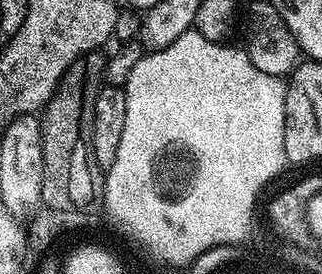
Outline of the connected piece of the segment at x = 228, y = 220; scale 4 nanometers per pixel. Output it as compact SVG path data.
M192 31L181 35L181 39L173 39L169 47L147 51L129 72L125 84L127 106L125 107L125 131L121 131L121 143L117 143L117 159L113 159L110 184L107 190L108 204L111 212L124 224L130 225L135 233L151 233L151 225L155 225L155 233L159 233L159 225L163 225L163 233L175 233L175 225L183 225L183 237L187 237L187 253L195 249L203 249L203 245L214 245L216 242L233 241L244 236L248 230L248 216L251 210L252 196L264 192L263 181L267 177L284 172L288 164L285 155L285 95L286 84L273 75L265 75L265 71L257 71L242 48L230 49L230 44L210 42Z

